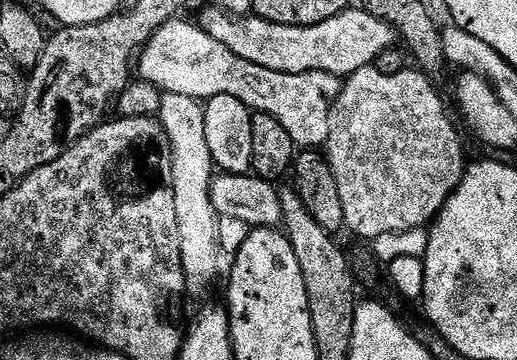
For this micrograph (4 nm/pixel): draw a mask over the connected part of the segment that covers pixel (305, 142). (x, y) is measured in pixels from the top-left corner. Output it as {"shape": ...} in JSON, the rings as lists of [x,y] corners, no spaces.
{"shape":[[[170,20],[158,28],[158,32],[142,47],[138,54],[138,74],[145,82],[164,94],[177,94],[207,100],[214,96],[234,96],[234,100],[242,100],[248,109],[257,114],[269,114],[290,132],[290,136],[300,148],[320,148],[325,145],[331,106],[340,94],[341,79],[326,72],[302,72],[287,74],[286,72],[270,72],[270,68],[262,68],[258,64],[250,64],[250,60],[242,60],[242,56],[234,56],[226,44],[218,44],[214,36],[210,36],[195,21],[180,22]]]}

